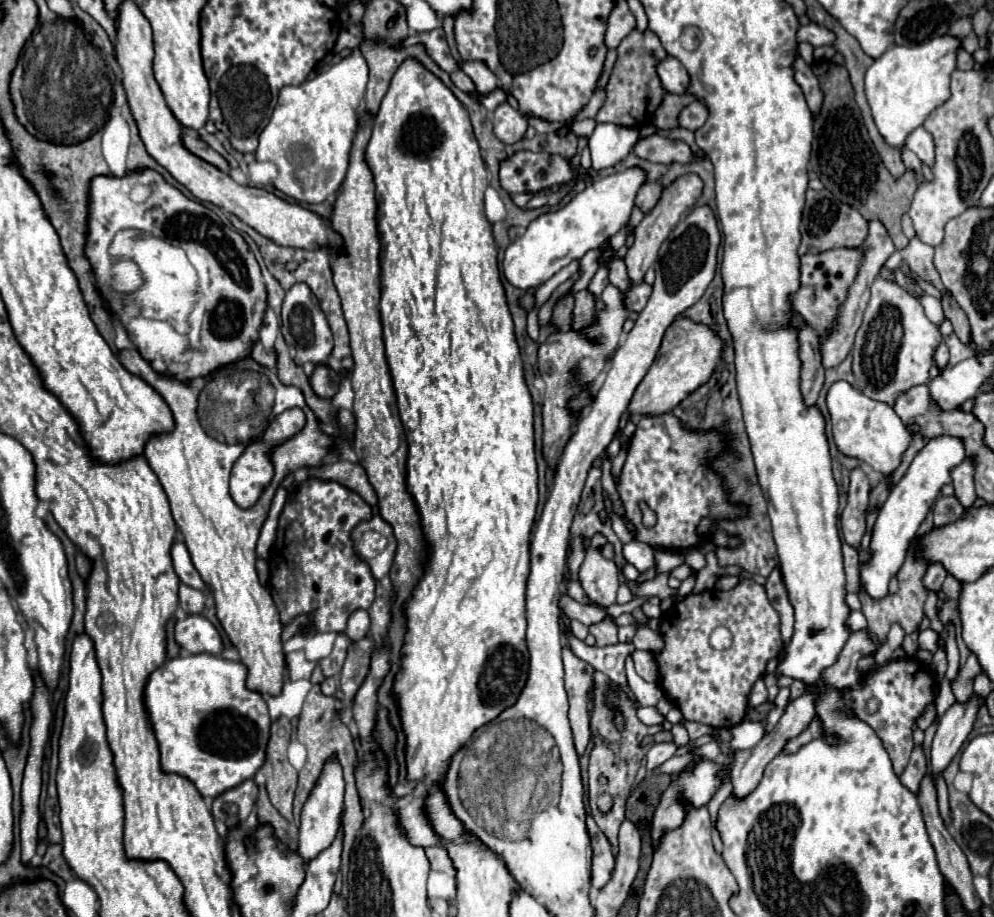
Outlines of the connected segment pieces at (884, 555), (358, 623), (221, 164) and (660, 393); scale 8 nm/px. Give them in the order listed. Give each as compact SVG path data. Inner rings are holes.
M935 436L925 442L925 446L915 454L909 470L905 476L893 486L889 498L879 510L877 522L873 526L873 538L871 538L871 560L867 564L861 564L861 584L873 598L887 596L889 592L889 580L899 572L907 550L911 546L911 540L915 538L923 518L927 516L931 504L939 496L941 488L951 482L951 470L957 468L965 460L965 448L963 440L957 436Z
M357 610L357 612L353 612L353 614L349 616L345 634L347 634L353 642L357 642L357 640L361 640L361 638L367 634L367 630L369 630L369 614L367 614L367 610Z
M183 130L183 144L185 148L195 156L199 156L202 160L207 160L209 164L217 166L217 168L223 170L223 172L231 172L231 168L229 168L227 161L221 158L213 148L209 148L201 138L191 136L191 130Z
M681 316L675 318L663 336L655 362L647 370L645 378L637 386L627 406L627 416L659 416L671 412L689 392L697 390L711 378L711 374L717 370L721 362L721 350L723 342L709 326L697 324Z

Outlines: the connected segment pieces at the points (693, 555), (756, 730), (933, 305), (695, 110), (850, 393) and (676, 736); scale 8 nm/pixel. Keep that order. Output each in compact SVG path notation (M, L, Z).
M690 548L683 552L685 562L695 571L701 570L706 565L705 556L696 548Z
M741 722L737 726L731 728L733 740L731 740L731 750L745 750L745 748L753 748L753 744L757 744L763 738L765 732L765 724L763 722Z
M923 294L919 300L921 300L923 308L925 308L927 318L929 318L933 324L939 326L939 324L945 320L945 314L943 314L943 308L941 308L941 300L937 300L937 298L933 298L933 296L925 296L925 294Z
M693 100L689 106L685 106L679 114L679 126L687 128L687 130L697 130L705 124L707 120L707 108L705 104L701 104L699 100Z
M839 380L827 394L827 406L833 422L835 444L845 456L859 458L883 476L889 476L901 464L901 456L909 448L915 434L903 424L889 404L869 400L857 388Z
M679 722L679 724L673 724L673 728L671 728L671 734L673 734L673 740L675 740L675 744L677 744L677 746L685 746L685 744L689 742L687 728L683 726L683 722Z

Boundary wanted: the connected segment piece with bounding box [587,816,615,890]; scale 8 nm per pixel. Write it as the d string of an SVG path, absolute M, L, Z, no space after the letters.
M587 816L587 834L591 838L591 848L593 848L591 886L601 890L611 880L611 874L615 868L615 858L609 848L609 840L605 840L605 834L597 828L597 824L591 816Z

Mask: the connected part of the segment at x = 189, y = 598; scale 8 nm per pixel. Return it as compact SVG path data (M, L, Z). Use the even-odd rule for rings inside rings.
M181 584L179 586L179 606L187 614L201 614L203 606L205 606L205 596L201 590L195 590L187 584Z

